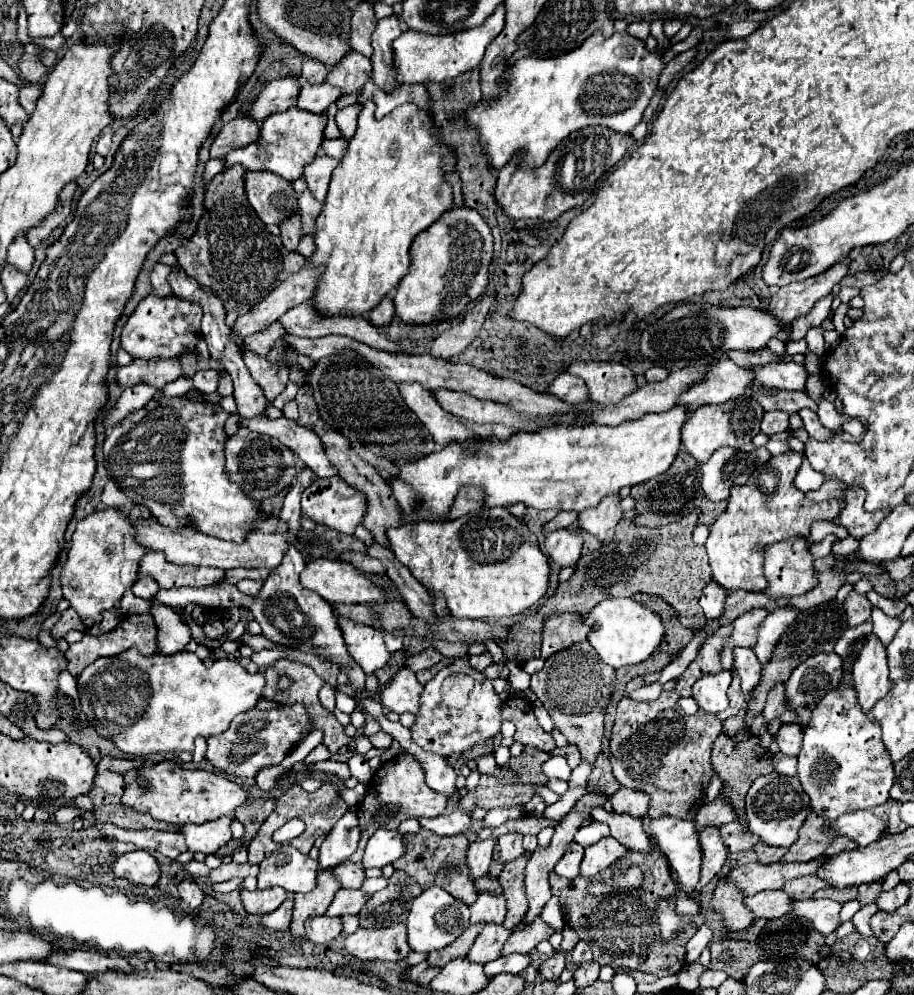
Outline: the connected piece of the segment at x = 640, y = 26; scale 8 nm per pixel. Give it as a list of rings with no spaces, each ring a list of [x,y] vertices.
[[[644,20],[633,21],[629,24],[627,32],[635,38],[645,41],[650,35],[650,24]]]

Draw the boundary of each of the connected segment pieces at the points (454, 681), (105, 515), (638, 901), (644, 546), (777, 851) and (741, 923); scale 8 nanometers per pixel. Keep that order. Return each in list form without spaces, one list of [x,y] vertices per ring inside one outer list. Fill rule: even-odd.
[[[463,656],[455,658],[425,684],[425,690],[419,696],[419,712],[411,726],[411,736],[425,752],[453,756],[495,738],[501,732],[501,724],[501,698],[495,694],[491,682],[469,664],[469,656]]]
[[[107,508],[85,516],[73,532],[71,548],[61,568],[63,598],[69,600],[81,620],[93,620],[93,624],[99,624],[101,614],[113,608],[123,592],[137,580],[137,560],[141,560],[143,554],[145,548],[133,544],[133,524],[123,512]]]
[[[653,846],[653,854],[629,850],[621,860],[613,864],[613,876],[627,872],[631,866],[639,866],[643,870],[643,884],[637,890],[619,890],[613,894],[593,896],[587,890],[589,880],[581,876],[577,876],[575,880],[565,880],[555,872],[551,872],[549,874],[551,892],[567,906],[565,922],[569,924],[569,928],[577,932],[579,940],[585,940],[593,946],[593,958],[599,962],[599,966],[611,968],[627,966],[647,974],[655,974],[657,978],[679,974],[685,964],[685,944],[697,932],[697,926],[687,924],[687,928],[677,938],[671,940],[661,938],[655,908],[659,900],[667,896],[671,898],[675,894],[675,884],[669,876],[667,860],[657,846]]]
[[[691,510],[687,516],[683,516],[677,522],[671,522],[661,528],[637,528],[635,524],[621,524],[615,532],[615,538],[605,544],[601,550],[583,556],[577,566],[571,580],[557,586],[555,594],[547,598],[543,606],[539,606],[539,612],[525,616],[523,628],[511,626],[505,640],[499,640],[505,658],[517,666],[523,666],[531,658],[539,658],[541,640],[539,634],[543,632],[545,618],[551,614],[563,614],[563,612],[577,612],[587,614],[593,606],[597,606],[605,598],[621,598],[621,596],[633,596],[637,592],[655,594],[665,598],[669,606],[677,612],[681,618],[681,624],[685,628],[697,630],[703,628],[705,614],[699,606],[699,596],[705,584],[711,580],[711,568],[707,562],[707,552],[701,546],[695,546],[691,540],[697,516],[701,510]]]
[[[757,844],[757,846],[753,846],[753,852],[755,852],[755,856],[757,856],[757,862],[763,862],[763,864],[771,864],[771,862],[777,862],[777,860],[781,860],[781,856],[783,856],[783,848],[769,848],[767,844]]]
[[[721,884],[717,886],[713,898],[711,898],[713,910],[723,916],[725,928],[729,932],[735,930],[745,930],[751,926],[753,918],[749,916],[749,910],[743,904],[743,896],[741,892],[737,892],[737,888],[733,884]]]

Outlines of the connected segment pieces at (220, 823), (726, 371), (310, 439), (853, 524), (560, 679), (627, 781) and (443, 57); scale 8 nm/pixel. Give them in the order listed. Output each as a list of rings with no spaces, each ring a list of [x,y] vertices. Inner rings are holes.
[[[223,816],[223,818],[217,818],[217,820],[205,822],[205,824],[183,824],[183,826],[177,826],[177,832],[185,836],[187,848],[191,852],[215,854],[231,838],[229,824],[231,824],[231,818]]]
[[[727,356],[715,360],[709,366],[709,372],[703,378],[681,392],[679,402],[689,408],[691,414],[695,408],[703,404],[723,404],[727,400],[735,400],[745,396],[745,390],[753,386],[753,374],[737,364],[733,364]]]
[[[265,416],[239,418],[239,426],[249,428],[259,434],[269,434],[269,436],[281,440],[281,444],[291,448],[305,462],[305,466],[309,466],[319,478],[331,478],[337,474],[337,470],[329,464],[329,460],[325,456],[319,436],[313,430],[295,424],[293,420],[287,420],[285,416],[281,416],[277,420],[271,420]]]
[[[851,486],[851,498],[845,498],[843,510],[835,520],[835,524],[843,526],[849,532],[849,536],[857,540],[873,532],[873,528],[877,528],[877,524],[889,514],[889,512],[865,512],[863,502],[865,502],[865,490]]]
[[[579,642],[549,656],[543,670],[531,676],[531,690],[549,712],[555,728],[569,740],[569,744],[579,748],[581,760],[587,762],[591,768],[595,766],[595,760],[601,752],[603,716],[613,692],[613,684],[615,670],[607,666],[587,642]]]
[[[661,692],[661,696],[653,702],[635,702],[631,698],[621,698],[615,712],[615,724],[611,730],[609,742],[609,760],[613,766],[613,776],[617,782],[631,790],[641,790],[651,796],[649,816],[661,816],[661,812],[671,814],[681,820],[693,820],[697,810],[705,804],[705,792],[709,780],[713,776],[711,768],[711,748],[715,738],[721,734],[721,722],[703,710],[693,716],[687,716],[679,704],[677,692]]]
[[[503,4],[479,26],[471,28],[459,34],[449,34],[449,36],[425,36],[413,30],[403,32],[395,42],[393,42],[393,68],[397,72],[397,80],[401,84],[415,84],[415,82],[443,82],[457,78],[459,74],[473,70],[483,54],[487,44],[501,32],[505,22],[505,10]]]

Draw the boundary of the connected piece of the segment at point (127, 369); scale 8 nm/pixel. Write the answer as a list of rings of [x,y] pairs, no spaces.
[[[133,360],[131,364],[117,368],[117,384],[121,388],[131,388],[141,382],[161,390],[181,374],[183,370],[177,360]]]

